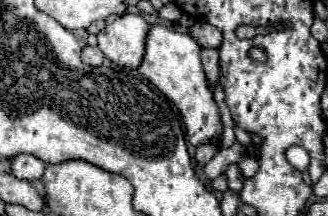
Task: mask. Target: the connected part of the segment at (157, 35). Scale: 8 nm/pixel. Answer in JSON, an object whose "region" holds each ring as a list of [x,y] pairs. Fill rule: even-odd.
{"region":[[[152,24],[146,36],[146,54],[138,72],[176,104],[186,124],[190,144],[200,146],[206,142],[220,142],[222,122],[218,104],[214,102],[212,90],[206,82],[206,74],[200,64],[200,46],[194,42],[194,38],[190,38],[188,32],[168,28],[164,24]]]}

